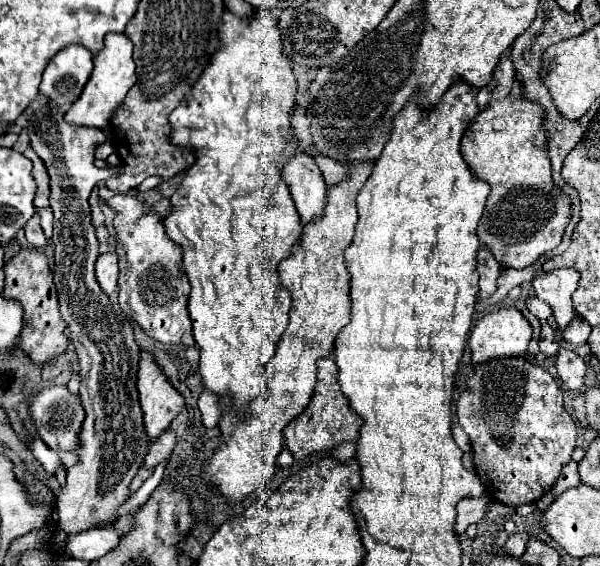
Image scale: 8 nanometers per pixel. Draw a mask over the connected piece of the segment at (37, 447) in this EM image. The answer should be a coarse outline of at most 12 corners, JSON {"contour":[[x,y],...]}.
{"contour":[[39,440],[31,442],[31,452],[49,474],[63,466],[53,450]]}

